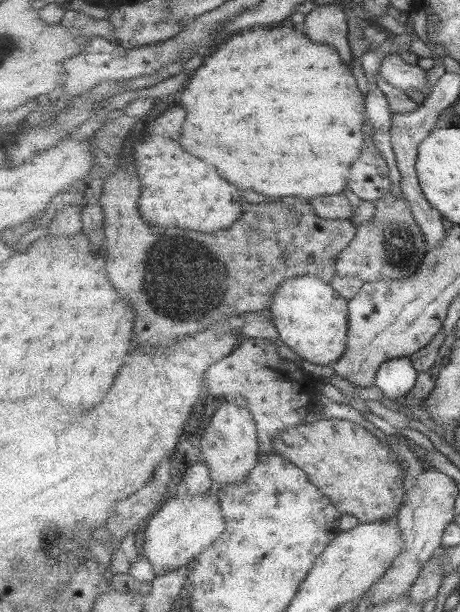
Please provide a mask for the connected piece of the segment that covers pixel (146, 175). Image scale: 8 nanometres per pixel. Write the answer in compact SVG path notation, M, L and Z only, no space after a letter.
M174 107L172 111L164 113L151 122L147 123L147 135L144 141L140 141L136 145L136 165L138 165L138 173L140 179L144 181L144 189L142 189L142 201L140 201L140 209L144 213L144 217L148 217L148 221L152 221L154 225L176 225L182 229L194 229L196 232L216 233L218 231L234 226L242 215L242 195L238 191L236 185L232 185L230 181L222 179L216 171L214 165L190 155L182 143L182 125L186 121L188 113L184 107Z

